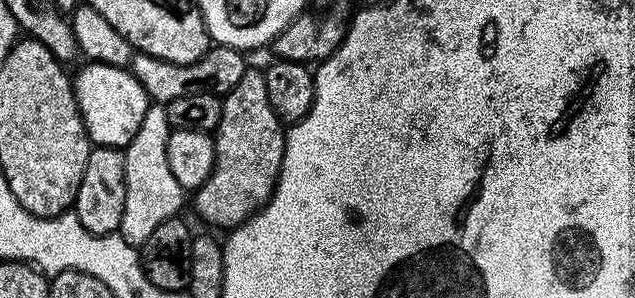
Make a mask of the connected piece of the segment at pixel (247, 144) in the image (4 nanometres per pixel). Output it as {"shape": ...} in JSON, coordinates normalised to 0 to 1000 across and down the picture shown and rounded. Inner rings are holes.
{"shape":[[[392,225],[373,292],[351,326],[348,413],[339,430],[339,544],[329,601],[306,638],[307,715],[334,772],[372,768],[430,654],[449,507],[449,419],[425,352],[413,228]]]}

